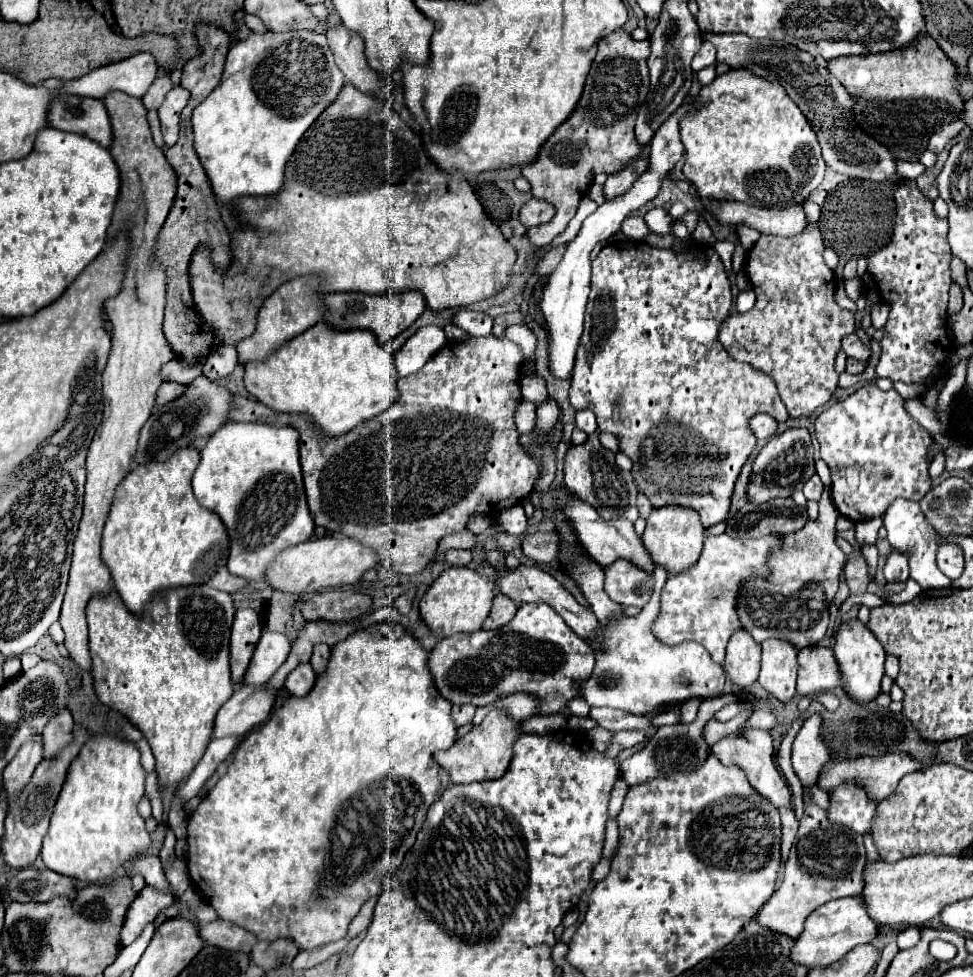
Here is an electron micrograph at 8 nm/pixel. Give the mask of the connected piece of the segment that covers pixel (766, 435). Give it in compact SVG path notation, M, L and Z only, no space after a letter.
M756 415L756 419L752 419L752 431L758 439L772 439L778 431L778 421L770 415Z

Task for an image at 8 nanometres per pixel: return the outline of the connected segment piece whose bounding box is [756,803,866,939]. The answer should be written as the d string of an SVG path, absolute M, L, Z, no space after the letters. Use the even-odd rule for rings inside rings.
M806 803L796 843L784 865L782 881L770 901L756 915L756 921L760 925L766 925L768 929L798 939L802 935L804 921L820 905L838 897L860 895L864 891L864 867L866 849L862 843L862 835L838 823L832 823L824 809L814 803Z

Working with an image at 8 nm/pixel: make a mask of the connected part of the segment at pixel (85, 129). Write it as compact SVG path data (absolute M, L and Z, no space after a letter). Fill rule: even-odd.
M62 97L62 101L54 101L54 109L50 109L50 125L60 131L88 137L106 149L112 145L110 115L106 105L98 99Z

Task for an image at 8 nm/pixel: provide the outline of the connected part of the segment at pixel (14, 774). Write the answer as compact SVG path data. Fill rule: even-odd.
M34 737L32 741L26 741L16 757L6 765L4 769L4 789L8 793L8 799L14 799L20 789L30 781L36 765L44 759L44 743L42 737Z

